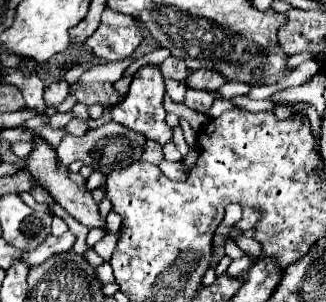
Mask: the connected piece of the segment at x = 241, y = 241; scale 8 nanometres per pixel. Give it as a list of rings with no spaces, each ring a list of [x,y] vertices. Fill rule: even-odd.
[[[239,237],[235,238],[234,241],[249,256],[259,256],[261,254],[261,246],[253,238]]]

